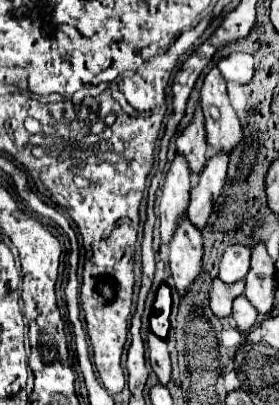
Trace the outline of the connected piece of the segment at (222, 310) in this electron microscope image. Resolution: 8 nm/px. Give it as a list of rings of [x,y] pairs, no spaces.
[[[216,278],[212,282],[212,290],[210,290],[210,308],[218,318],[230,316],[232,314],[232,302],[234,298],[238,298],[244,292],[244,282],[236,282],[236,284],[226,284],[220,278]]]

